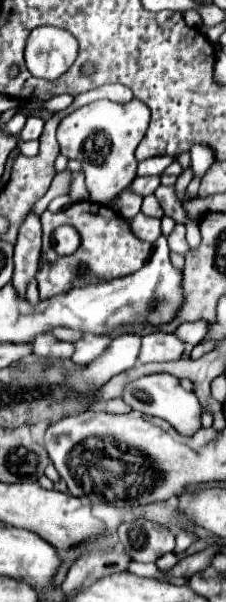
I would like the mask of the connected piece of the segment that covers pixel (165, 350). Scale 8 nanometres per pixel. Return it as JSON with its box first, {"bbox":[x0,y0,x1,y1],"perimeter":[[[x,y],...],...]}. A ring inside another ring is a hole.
{"bbox":[141,333,185,363],"perimeter":[[[149,333],[143,337],[141,345],[141,363],[151,363],[151,361],[177,361],[183,355],[185,345],[173,335],[173,333]]]}

